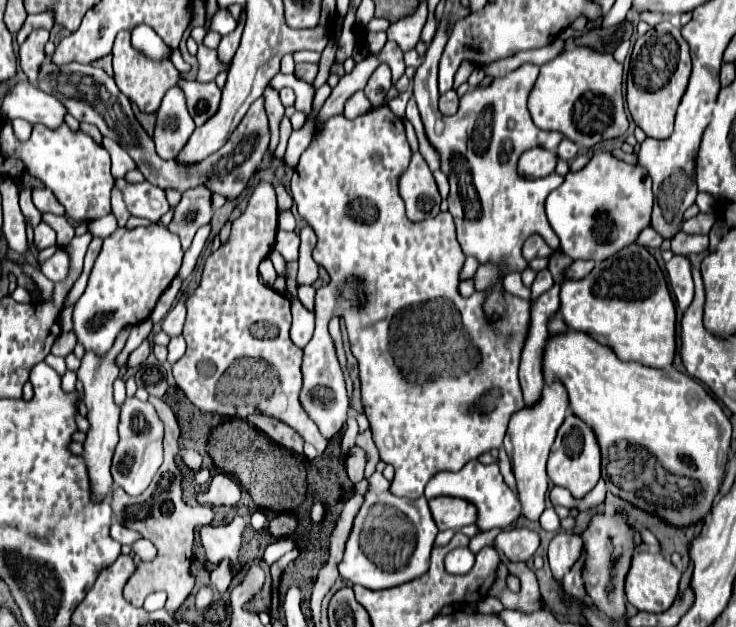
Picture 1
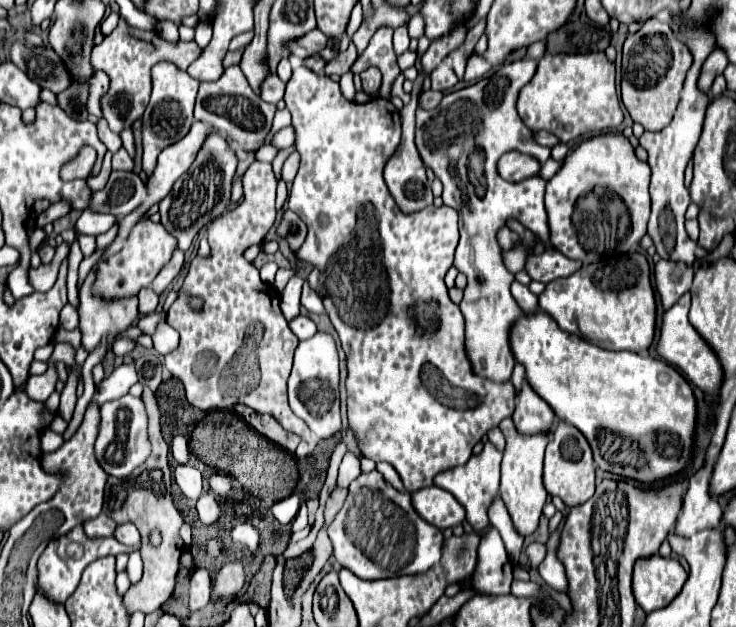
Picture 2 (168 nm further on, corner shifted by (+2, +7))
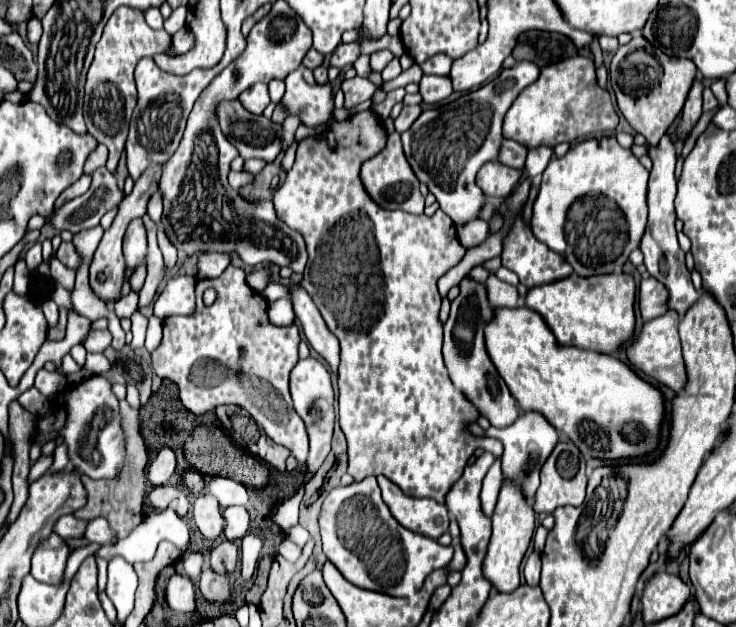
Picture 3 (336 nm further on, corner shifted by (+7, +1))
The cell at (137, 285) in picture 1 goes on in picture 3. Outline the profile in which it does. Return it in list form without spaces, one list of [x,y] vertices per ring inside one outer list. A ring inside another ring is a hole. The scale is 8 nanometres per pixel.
[[[133,219],[127,227],[125,239],[123,239],[123,255],[127,261],[127,267],[137,269],[147,255],[147,237],[145,237],[145,227],[141,219]]]

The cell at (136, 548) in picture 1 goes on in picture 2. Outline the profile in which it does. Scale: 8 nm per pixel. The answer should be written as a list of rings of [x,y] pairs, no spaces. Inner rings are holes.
[[[118,525],[118,531],[114,533],[114,537],[120,541],[120,543],[124,543],[124,545],[128,545],[128,547],[136,547],[138,543],[140,543],[140,533],[138,533],[138,529],[134,527],[134,525]]]

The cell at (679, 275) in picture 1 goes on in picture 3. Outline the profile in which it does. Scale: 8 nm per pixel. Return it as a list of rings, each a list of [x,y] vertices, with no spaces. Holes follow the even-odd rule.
[[[655,277],[641,281],[641,285],[639,285],[639,311],[641,311],[643,321],[651,321],[651,319],[667,313],[665,299],[667,299],[665,285],[661,285]]]

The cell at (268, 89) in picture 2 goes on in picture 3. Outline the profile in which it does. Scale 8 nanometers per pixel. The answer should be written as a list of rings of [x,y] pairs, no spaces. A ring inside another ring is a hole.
[[[255,83],[249,89],[245,89],[239,95],[241,105],[253,113],[253,115],[261,115],[263,109],[269,105],[269,93],[267,93],[267,85],[265,83]]]

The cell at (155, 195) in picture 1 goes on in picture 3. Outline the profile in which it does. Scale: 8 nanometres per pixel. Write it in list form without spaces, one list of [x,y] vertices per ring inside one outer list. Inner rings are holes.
[[[99,167],[93,173],[91,189],[85,195],[61,205],[49,219],[49,225],[55,231],[71,231],[71,233],[91,229],[99,225],[99,219],[109,209],[117,207],[121,199],[123,191],[119,191],[115,177],[105,167]]]

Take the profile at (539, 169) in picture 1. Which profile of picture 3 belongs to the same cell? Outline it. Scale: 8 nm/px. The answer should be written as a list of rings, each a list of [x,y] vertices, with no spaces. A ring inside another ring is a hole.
[[[489,161],[485,163],[477,177],[475,183],[477,187],[487,195],[487,197],[509,197],[519,181],[519,171],[509,169],[507,165],[501,165],[499,161]]]

